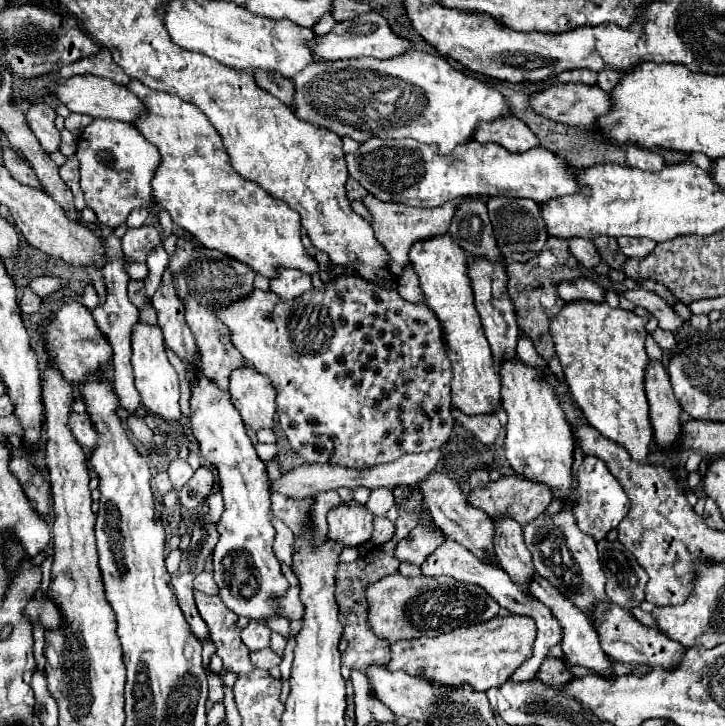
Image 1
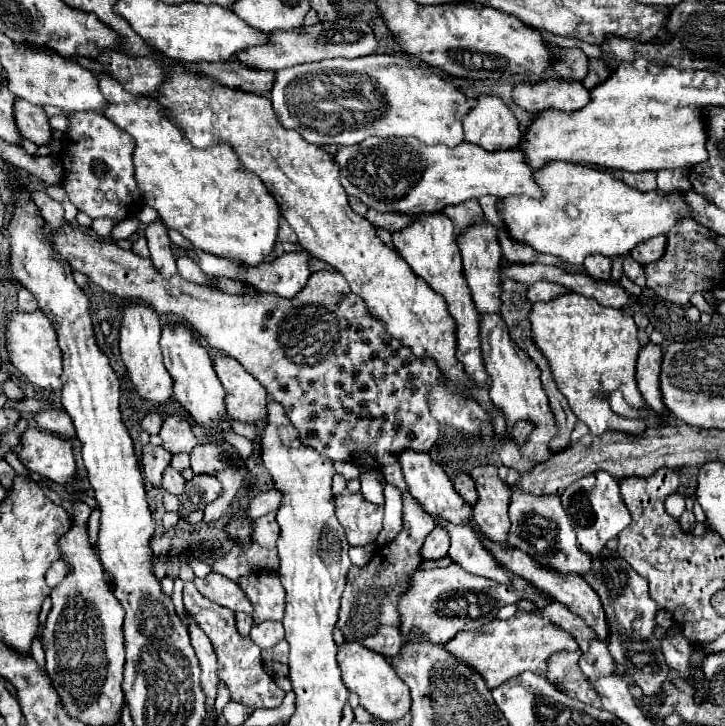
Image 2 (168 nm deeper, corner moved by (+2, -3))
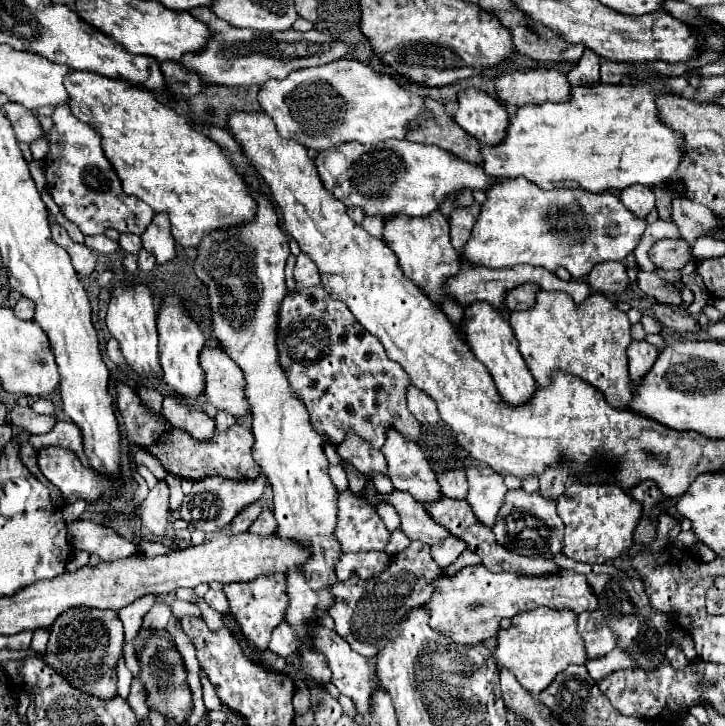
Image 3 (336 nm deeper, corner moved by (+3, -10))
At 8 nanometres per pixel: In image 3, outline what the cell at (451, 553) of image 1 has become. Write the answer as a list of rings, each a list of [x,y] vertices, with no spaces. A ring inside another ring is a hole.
[[[586,610],[578,616],[578,632],[586,644],[588,660],[596,660],[606,656],[612,648],[616,648],[616,636],[606,626],[600,610]]]

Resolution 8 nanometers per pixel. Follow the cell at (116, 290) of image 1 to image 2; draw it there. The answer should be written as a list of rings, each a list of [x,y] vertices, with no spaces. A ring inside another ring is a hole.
[[[145,445],[141,459],[143,459],[143,473],[145,473],[147,483],[151,487],[159,489],[161,487],[161,473],[171,463],[171,453],[165,451],[163,447]]]

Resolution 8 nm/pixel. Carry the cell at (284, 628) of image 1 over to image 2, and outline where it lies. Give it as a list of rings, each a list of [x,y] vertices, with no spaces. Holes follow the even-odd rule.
[[[209,573],[207,577],[195,579],[193,583],[199,589],[199,593],[205,595],[207,599],[211,599],[213,603],[229,607],[233,611],[251,613],[249,599],[243,595],[243,591],[239,589],[239,585],[235,581],[231,581],[223,575],[217,575],[217,573]]]

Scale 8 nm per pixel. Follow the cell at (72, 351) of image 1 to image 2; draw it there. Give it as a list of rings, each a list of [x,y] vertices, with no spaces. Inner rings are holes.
[[[13,311],[7,323],[7,339],[5,339],[7,359],[13,363],[35,387],[61,391],[61,349],[57,345],[57,335],[53,331],[53,323],[41,315],[41,311]]]

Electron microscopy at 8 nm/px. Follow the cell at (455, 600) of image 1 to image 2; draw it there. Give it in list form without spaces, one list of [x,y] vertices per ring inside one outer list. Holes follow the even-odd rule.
[[[455,563],[445,569],[421,569],[413,575],[411,589],[399,601],[401,635],[405,639],[413,627],[419,627],[431,643],[447,643],[459,631],[477,631],[485,623],[493,621],[503,605],[517,603],[521,599],[529,599],[539,607],[553,603],[553,599],[549,599],[543,591],[517,575],[513,575],[509,583],[497,583],[493,579],[467,573]]]

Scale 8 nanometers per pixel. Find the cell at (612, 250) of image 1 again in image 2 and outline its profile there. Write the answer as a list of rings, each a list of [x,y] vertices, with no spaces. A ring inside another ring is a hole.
[[[631,257],[625,259],[625,263],[623,263],[623,273],[625,273],[633,283],[637,283],[639,287],[645,287],[645,271],[643,271],[643,267],[641,267],[637,261],[633,261]]]

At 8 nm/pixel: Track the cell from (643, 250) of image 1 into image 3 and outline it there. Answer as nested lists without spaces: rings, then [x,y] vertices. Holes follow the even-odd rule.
[[[658,240],[650,248],[648,256],[656,268],[664,268],[664,270],[684,268],[684,264],[690,262],[692,258],[690,246],[684,240]]]

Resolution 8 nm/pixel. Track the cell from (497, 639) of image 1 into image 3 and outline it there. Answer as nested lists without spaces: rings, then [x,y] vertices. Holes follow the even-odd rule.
[[[540,606],[532,612],[516,614],[510,628],[498,630],[496,646],[490,650],[498,670],[508,670],[534,696],[538,696],[554,676],[568,664],[584,664],[584,642],[576,630],[576,614]]]

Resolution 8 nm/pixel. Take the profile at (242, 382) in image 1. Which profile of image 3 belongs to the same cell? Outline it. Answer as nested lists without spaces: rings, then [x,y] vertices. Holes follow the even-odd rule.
[[[204,348],[200,364],[206,374],[206,398],[218,410],[230,412],[234,418],[250,414],[246,400],[246,380],[240,366],[222,348]]]

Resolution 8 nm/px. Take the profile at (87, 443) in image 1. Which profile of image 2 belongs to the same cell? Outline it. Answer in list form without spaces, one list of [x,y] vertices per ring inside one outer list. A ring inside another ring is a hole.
[[[41,409],[35,413],[35,423],[39,429],[45,429],[49,433],[57,433],[61,437],[73,439],[75,437],[75,427],[71,423],[71,417],[65,411],[59,409]]]

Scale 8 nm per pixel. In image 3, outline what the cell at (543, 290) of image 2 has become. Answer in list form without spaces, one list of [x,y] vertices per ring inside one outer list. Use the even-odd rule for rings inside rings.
[[[522,284],[514,290],[510,290],[510,294],[506,296],[506,306],[510,310],[530,310],[536,304],[538,292],[540,292],[540,288],[536,284]]]

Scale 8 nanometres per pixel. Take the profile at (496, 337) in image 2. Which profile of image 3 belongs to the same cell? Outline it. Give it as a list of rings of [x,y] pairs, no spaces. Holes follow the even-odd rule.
[[[488,302],[470,304],[464,312],[464,330],[466,330],[468,344],[472,346],[472,352],[492,374],[500,398],[510,406],[520,406],[520,404],[530,402],[538,386],[534,382],[530,368],[526,366],[524,358],[518,352],[518,340],[510,324],[504,322],[504,318],[500,318],[500,310]]]

